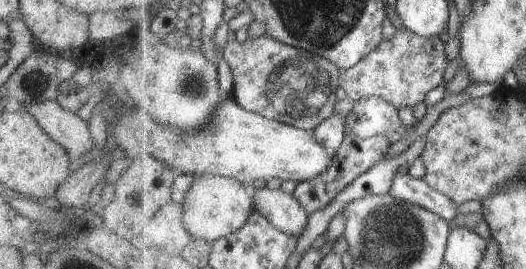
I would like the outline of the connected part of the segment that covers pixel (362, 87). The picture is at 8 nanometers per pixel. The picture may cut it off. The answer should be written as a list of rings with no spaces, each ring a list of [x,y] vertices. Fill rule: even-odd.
[[[398,24],[398,31],[391,38],[385,39],[367,58],[343,71],[340,87],[347,97],[357,102],[377,96],[395,108],[413,109],[445,81],[445,71],[449,65],[446,48],[441,37],[421,36],[403,24]]]

